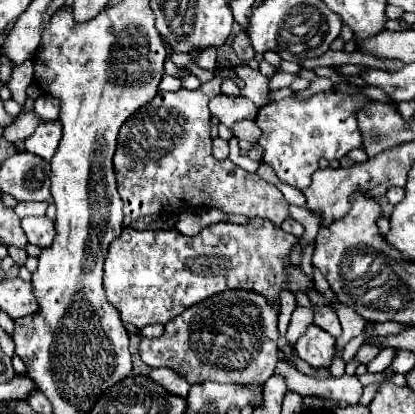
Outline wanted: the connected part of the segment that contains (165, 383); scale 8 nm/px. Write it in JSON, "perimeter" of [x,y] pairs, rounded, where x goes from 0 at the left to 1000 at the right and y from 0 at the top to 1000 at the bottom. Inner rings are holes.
{"perimeter":[[[364,891],[364,901],[359,901],[359,915],[369,915],[373,925],[383,925],[388,935],[398,935],[402,944],[412,944],[417,954],[431,954],[431,959],[451,959],[451,949],[455,949],[455,925],[441,915],[441,911],[431,911],[422,896],[412,896],[412,891]]]}

